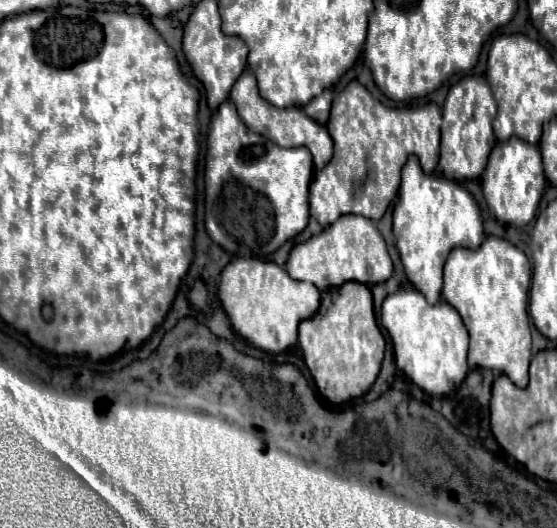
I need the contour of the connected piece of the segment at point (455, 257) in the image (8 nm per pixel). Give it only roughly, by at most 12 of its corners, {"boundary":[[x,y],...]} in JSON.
{"boundary":[[498,236],[452,250],[442,296],[470,366],[528,386],[526,254]]}

